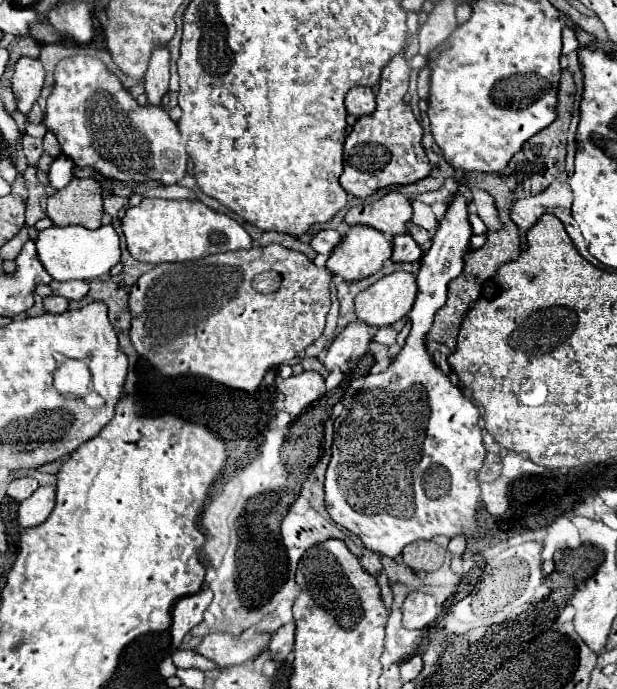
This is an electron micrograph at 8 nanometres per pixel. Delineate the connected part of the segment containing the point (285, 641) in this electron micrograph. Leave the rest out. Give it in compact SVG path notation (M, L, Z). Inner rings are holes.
M294 622L282 626L270 640L268 644L268 650L270 650L270 656L272 660L276 662L284 662L288 658L288 654L292 652L292 646L294 646Z

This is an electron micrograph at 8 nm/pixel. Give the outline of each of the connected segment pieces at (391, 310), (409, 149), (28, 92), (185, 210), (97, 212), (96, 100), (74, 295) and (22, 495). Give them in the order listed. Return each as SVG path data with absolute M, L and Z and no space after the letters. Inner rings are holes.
M392 272L356 296L356 318L362 322L368 322L370 326L378 326L378 328L394 324L410 312L416 292L418 292L418 288L416 288L414 274Z
M402 50L392 58L392 62L388 62L388 66L382 68L380 90L376 94L376 110L368 116L358 118L344 144L344 172L340 176L340 184L348 194L356 198L368 198L380 188L414 184L418 180L424 180L432 172L428 156L422 148L424 130L414 118L410 104L404 102L410 70L422 66L426 66L424 56L406 60Z
M20 58L14 66L12 90L18 100L18 110L28 114L32 104L38 100L44 86L44 68L38 58Z
M144 198L138 206L130 206L126 210L122 218L122 232L130 256L134 260L150 264L184 262L228 250L252 248L250 234L234 218L216 212L198 200L190 202L190 200Z
M74 178L66 188L54 192L46 200L46 216L56 226L80 224L96 228L102 220L102 194L92 178Z
M72 56L56 64L54 88L46 100L46 114L42 124L58 138L64 156L68 156L80 168L92 168L108 182L140 184L154 180L160 184L178 184L186 174L188 152L180 130L170 120L168 112L162 106L138 106L136 98L122 86L120 78L94 56Z
M52 280L48 284L54 294L64 296L68 300L82 300L88 294L88 282L84 280L70 280L70 282L56 282Z
M24 476L24 478L16 478L8 484L8 496L12 496L14 500L22 502L26 498L30 498L36 490L38 490L38 482L32 476Z

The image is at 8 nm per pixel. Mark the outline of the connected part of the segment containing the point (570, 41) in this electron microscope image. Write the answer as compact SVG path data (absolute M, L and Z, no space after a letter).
M564 28L564 30L562 30L562 44L564 44L562 54L570 54L570 52L574 52L574 50L580 46L578 40L576 40L574 30L570 30L570 28Z

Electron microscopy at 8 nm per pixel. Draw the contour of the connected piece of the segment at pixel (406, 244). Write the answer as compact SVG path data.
M408 232L394 236L392 250L394 250L394 254L392 254L394 262L416 262L422 258L420 246L414 242L414 238Z

